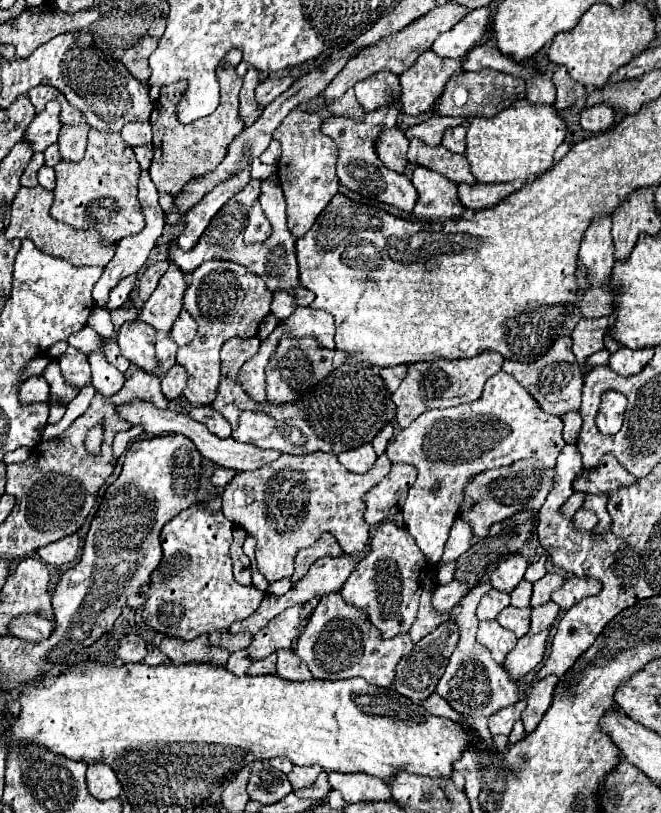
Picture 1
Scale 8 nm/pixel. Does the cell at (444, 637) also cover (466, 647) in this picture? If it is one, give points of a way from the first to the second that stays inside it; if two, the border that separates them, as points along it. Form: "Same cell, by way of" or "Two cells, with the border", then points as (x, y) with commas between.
Two cells, with the border (417, 642), (431, 634), (431, 632), (434, 632), (440, 625), (454, 623), (458, 628), (459, 637), (455, 651), (449, 656), (446, 668)

